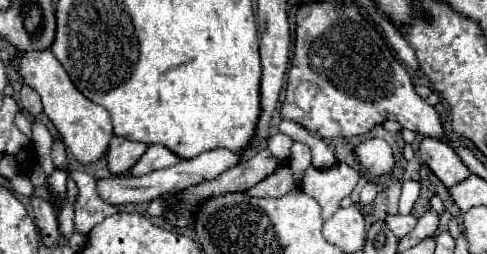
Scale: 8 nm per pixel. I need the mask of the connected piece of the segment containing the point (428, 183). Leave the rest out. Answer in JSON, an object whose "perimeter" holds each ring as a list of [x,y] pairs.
{"perimeter":[[[423,164],[423,166],[421,166],[421,200],[413,206],[413,214],[415,214],[417,210],[425,210],[425,208],[429,208],[427,200],[429,200],[433,194],[441,196],[441,200],[443,200],[445,208],[455,216],[455,220],[457,220],[457,222],[461,222],[463,212],[461,212],[461,210],[459,210],[459,206],[453,202],[453,198],[451,198],[449,190],[443,186],[443,182],[439,182],[439,178],[437,178],[435,174],[433,174],[433,172]]]}

